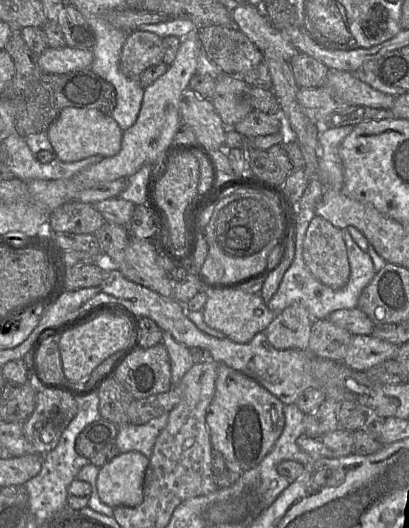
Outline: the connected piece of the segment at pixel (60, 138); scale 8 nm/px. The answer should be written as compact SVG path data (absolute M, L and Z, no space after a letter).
M66 107L49 126L47 133L56 158L75 162L94 155L116 155L121 148L123 130L110 115L99 110Z

